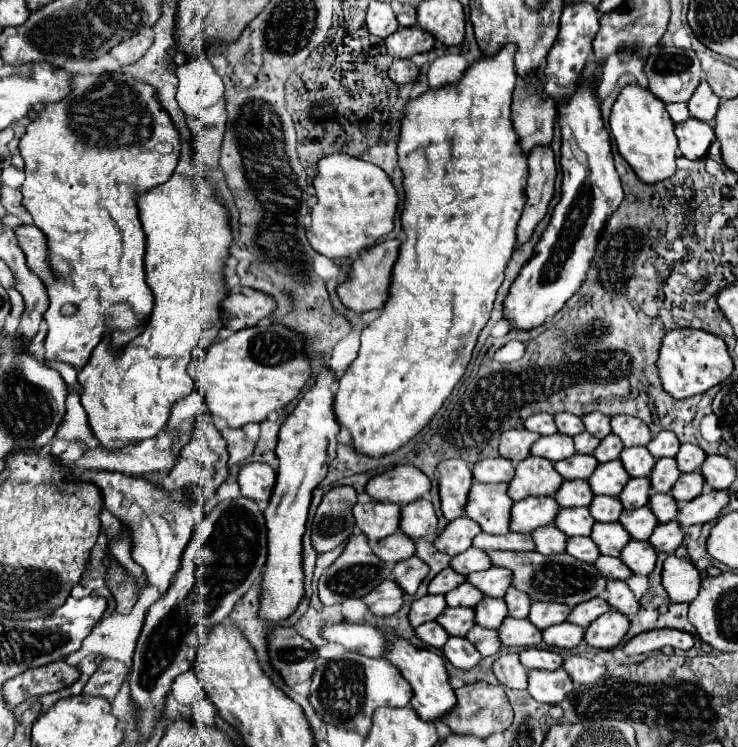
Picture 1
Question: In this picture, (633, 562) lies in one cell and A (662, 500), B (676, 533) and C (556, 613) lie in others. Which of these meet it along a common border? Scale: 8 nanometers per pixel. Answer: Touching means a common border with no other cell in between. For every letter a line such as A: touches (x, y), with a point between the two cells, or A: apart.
A: apart
B: touches (652, 546)
C: apart

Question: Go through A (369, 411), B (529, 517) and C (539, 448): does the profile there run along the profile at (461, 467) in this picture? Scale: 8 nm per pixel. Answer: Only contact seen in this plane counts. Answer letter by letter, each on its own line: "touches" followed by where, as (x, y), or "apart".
A: apart
B: apart
C: apart

